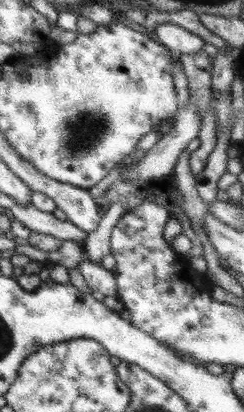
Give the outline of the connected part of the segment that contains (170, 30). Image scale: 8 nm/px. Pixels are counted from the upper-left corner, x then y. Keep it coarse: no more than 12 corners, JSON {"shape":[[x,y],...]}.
{"shape":[[170,22],[153,37],[176,55],[201,51],[205,40]]}

